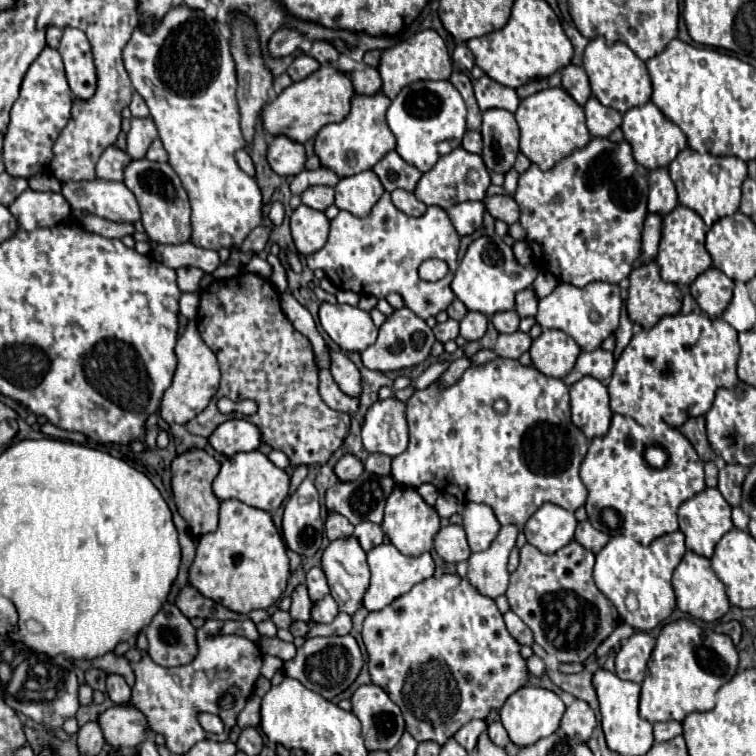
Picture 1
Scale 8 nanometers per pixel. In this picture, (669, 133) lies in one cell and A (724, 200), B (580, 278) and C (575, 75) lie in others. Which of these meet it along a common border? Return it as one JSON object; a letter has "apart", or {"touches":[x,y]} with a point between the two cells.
{"A":{"touches":[676,155]},"B":{"touches":[634,156]},"C":"apart"}

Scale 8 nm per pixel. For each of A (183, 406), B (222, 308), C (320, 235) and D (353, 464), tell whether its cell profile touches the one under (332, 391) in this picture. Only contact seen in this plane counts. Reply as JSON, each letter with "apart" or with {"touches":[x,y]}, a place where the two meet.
{"A":"apart","B":{"touches":[324,401]},"C":"apart","D":"apart"}

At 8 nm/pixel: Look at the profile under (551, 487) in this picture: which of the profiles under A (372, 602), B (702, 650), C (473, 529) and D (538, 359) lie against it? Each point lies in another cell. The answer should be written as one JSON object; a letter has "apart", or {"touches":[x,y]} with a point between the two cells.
{"A":"apart","B":"apart","C":{"touches":[486,505]},"D":{"touches":[545,373]}}

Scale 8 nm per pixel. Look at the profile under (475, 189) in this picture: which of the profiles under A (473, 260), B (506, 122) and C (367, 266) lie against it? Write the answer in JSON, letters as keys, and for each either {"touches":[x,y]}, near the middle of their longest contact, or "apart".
{"A":"apart","B":{"touches":[484,163]},"C":{"touches":[437,205]}}

